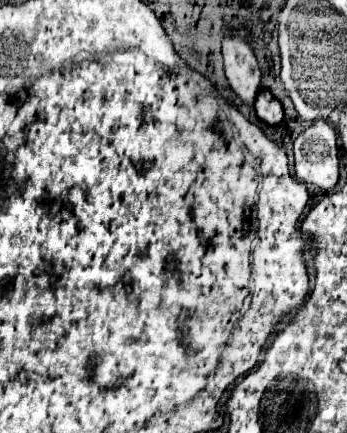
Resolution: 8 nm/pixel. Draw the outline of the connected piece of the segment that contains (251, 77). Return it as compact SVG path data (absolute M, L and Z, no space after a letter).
M236 36L224 38L222 58L224 58L224 72L226 72L230 88L240 96L244 104L254 106L256 94L262 88L260 86L262 70L258 66L258 60L252 48Z

